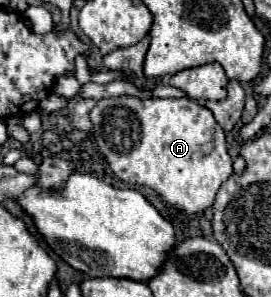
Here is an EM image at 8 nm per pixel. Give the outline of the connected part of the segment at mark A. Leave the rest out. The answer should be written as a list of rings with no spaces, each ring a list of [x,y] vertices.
[[[101,99],[91,111],[95,141],[113,173],[129,185],[147,185],[175,211],[205,217],[219,187],[233,175],[225,131],[213,113],[189,99]]]

